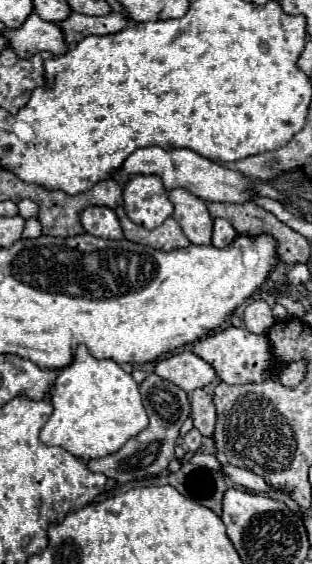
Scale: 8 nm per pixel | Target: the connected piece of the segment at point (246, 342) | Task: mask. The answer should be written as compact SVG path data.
M226 328L220 332L214 332L212 336L206 336L192 344L192 352L198 354L204 362L208 362L222 382L226 384L248 384L248 382L262 382L270 378L268 370L272 366L272 354L266 336L250 334L244 328Z

